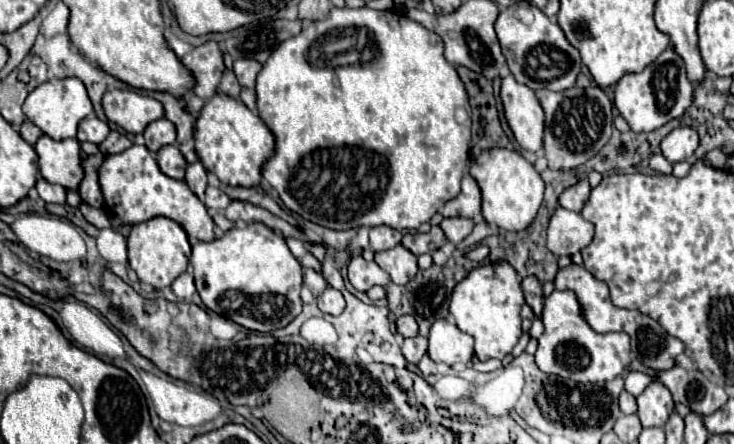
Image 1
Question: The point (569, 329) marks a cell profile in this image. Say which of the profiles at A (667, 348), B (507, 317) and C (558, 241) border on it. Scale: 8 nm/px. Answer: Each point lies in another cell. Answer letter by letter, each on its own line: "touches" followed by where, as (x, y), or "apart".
A: touches (589, 323)
B: apart
C: apart

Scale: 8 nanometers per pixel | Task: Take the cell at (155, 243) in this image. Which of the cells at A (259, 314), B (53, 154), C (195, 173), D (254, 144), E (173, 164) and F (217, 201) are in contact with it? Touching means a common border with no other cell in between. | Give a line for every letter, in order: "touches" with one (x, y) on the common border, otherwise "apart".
A: touches (188, 258)
B: apart
C: apart
D: apart
E: apart
F: apart

